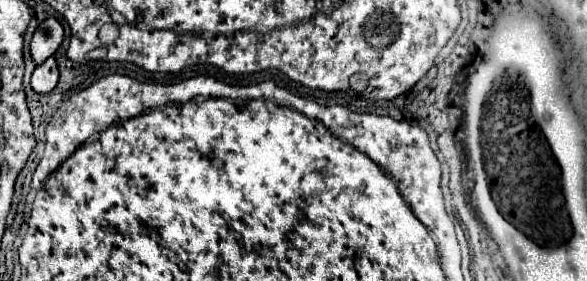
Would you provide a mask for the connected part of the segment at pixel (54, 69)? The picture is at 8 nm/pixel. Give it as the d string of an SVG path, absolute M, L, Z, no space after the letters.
M48 58L32 72L32 88L34 92L46 94L46 92L52 92L56 84L58 84L58 66L54 58Z

